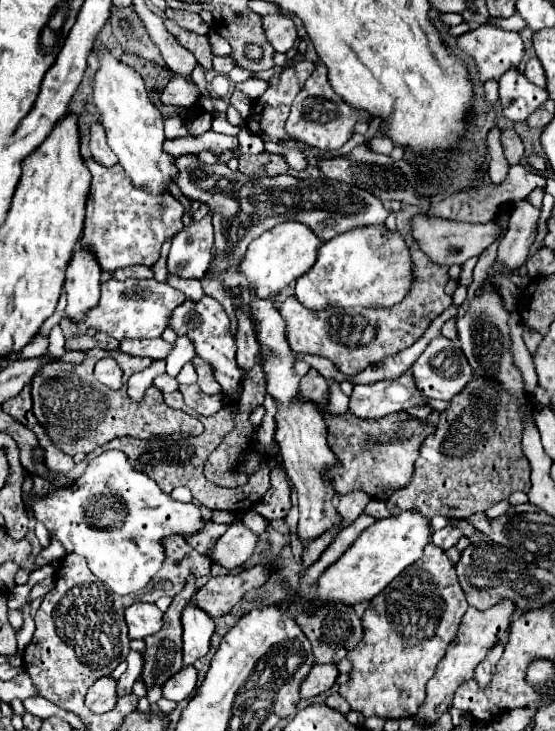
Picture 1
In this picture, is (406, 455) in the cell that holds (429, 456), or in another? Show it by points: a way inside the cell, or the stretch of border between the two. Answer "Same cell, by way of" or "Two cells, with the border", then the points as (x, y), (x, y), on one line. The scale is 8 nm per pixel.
Two cells, with the border (386, 501), (394, 491), (401, 489), (410, 482), (414, 472), (414, 463), (419, 457), (422, 443), (426, 440), (426, 437), (435, 432), (434, 422)

